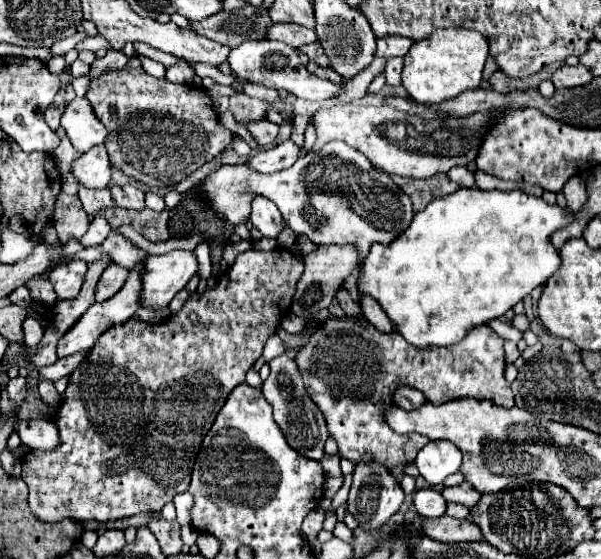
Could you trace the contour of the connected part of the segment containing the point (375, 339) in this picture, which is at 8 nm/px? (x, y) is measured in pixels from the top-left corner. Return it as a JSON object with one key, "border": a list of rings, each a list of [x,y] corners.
{"border":[[[347,317],[329,319],[317,329],[317,335],[313,335],[307,341],[307,345],[297,351],[295,363],[301,371],[307,395],[321,409],[321,413],[327,421],[327,427],[329,427],[329,435],[339,445],[339,455],[353,463],[375,461],[375,463],[385,465],[387,469],[393,469],[399,463],[413,463],[419,449],[429,443],[429,439],[419,433],[399,435],[387,425],[385,409],[393,407],[393,393],[399,385],[421,389],[431,403],[439,403],[439,405],[445,401],[459,399],[459,397],[489,399],[495,405],[505,407],[505,409],[515,405],[511,385],[503,375],[503,371],[505,371],[503,339],[497,333],[493,333],[493,329],[489,325],[473,327],[461,343],[455,343],[451,347],[419,349],[419,347],[411,347],[411,343],[407,343],[401,337],[401,333],[397,333],[397,331],[381,333],[373,325],[365,325],[361,317],[357,319],[357,323],[353,323]]]}

